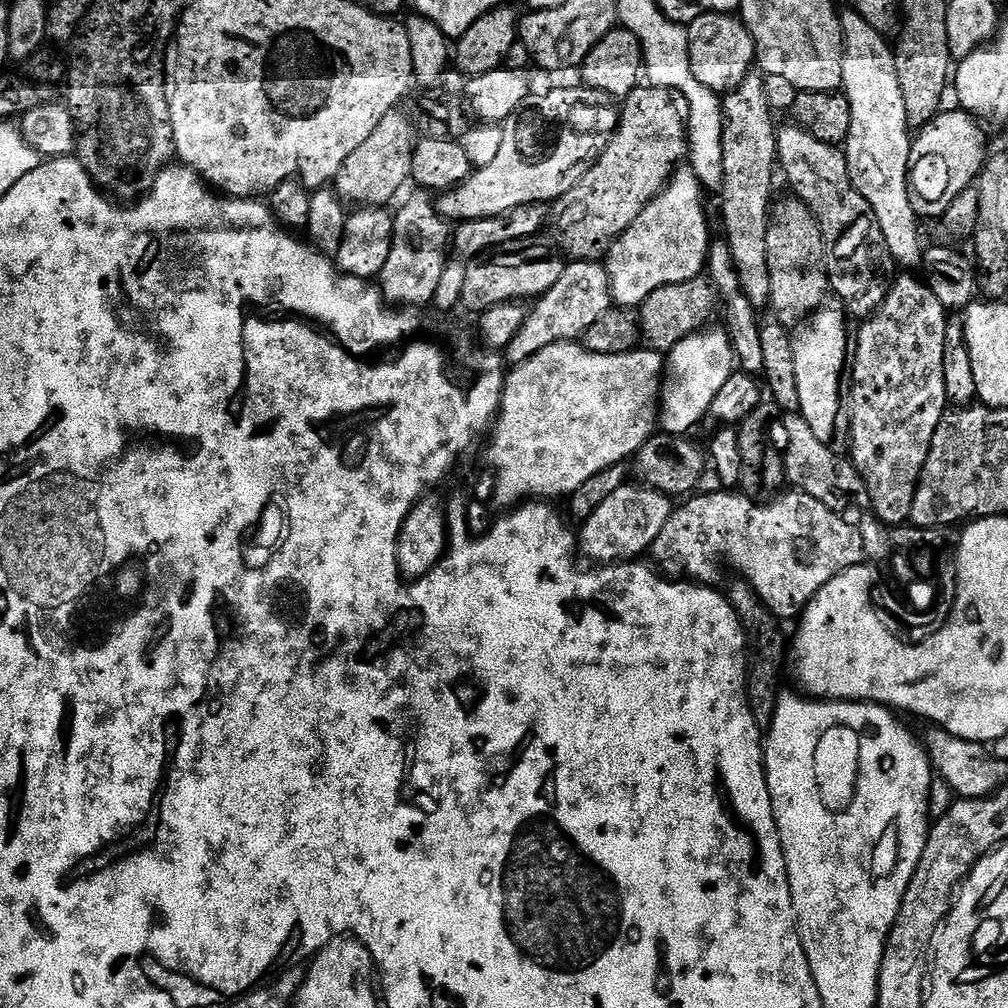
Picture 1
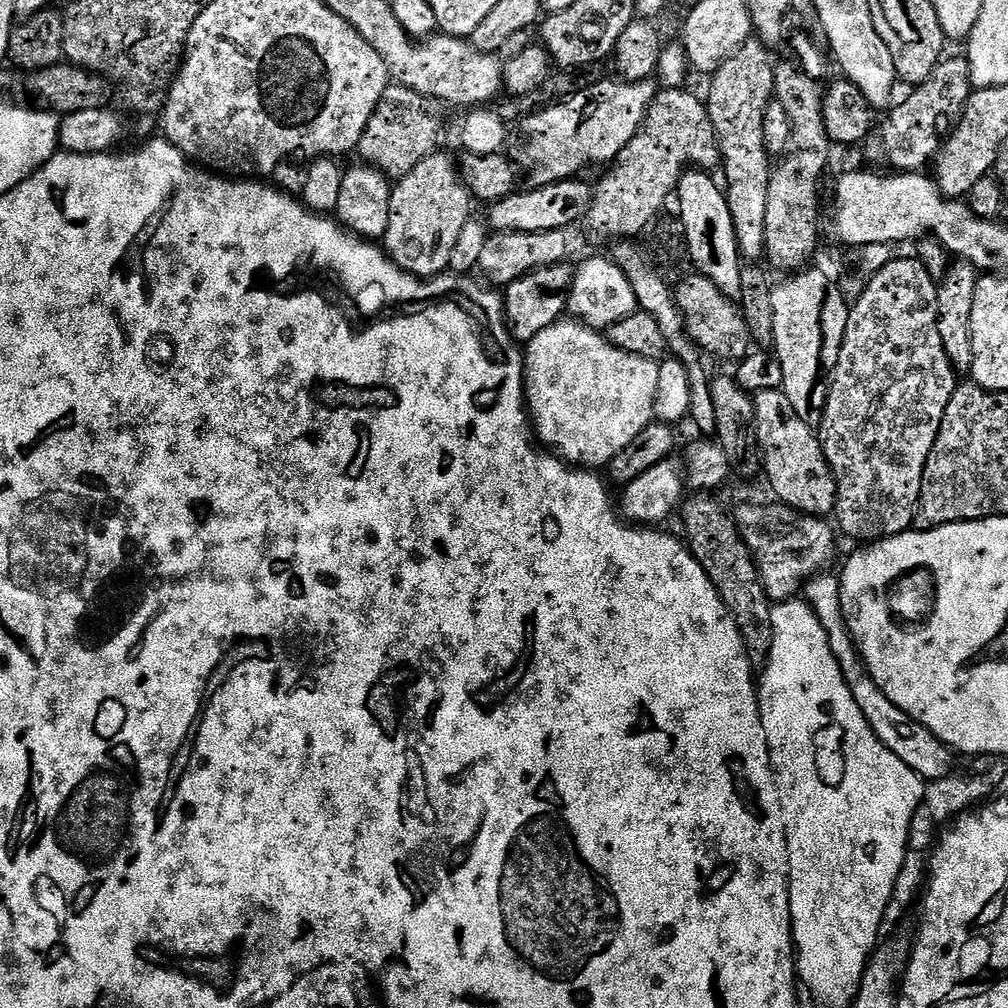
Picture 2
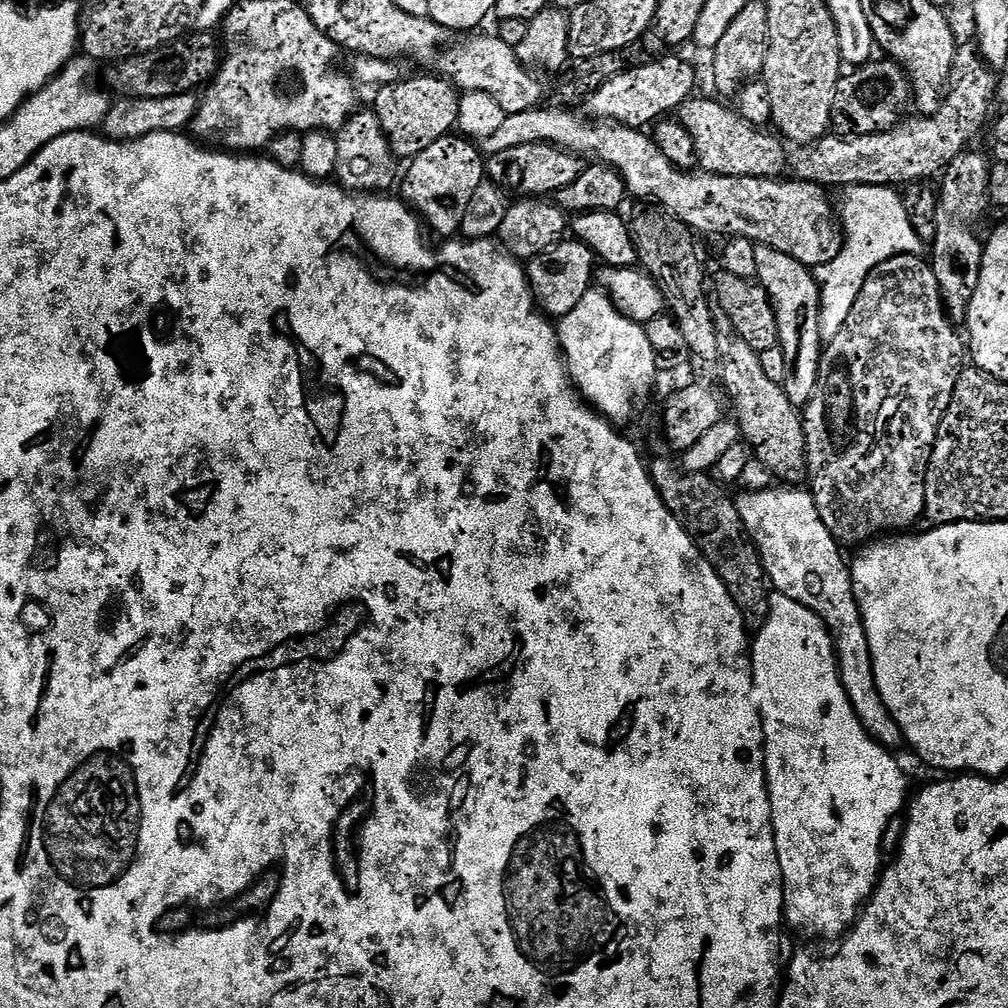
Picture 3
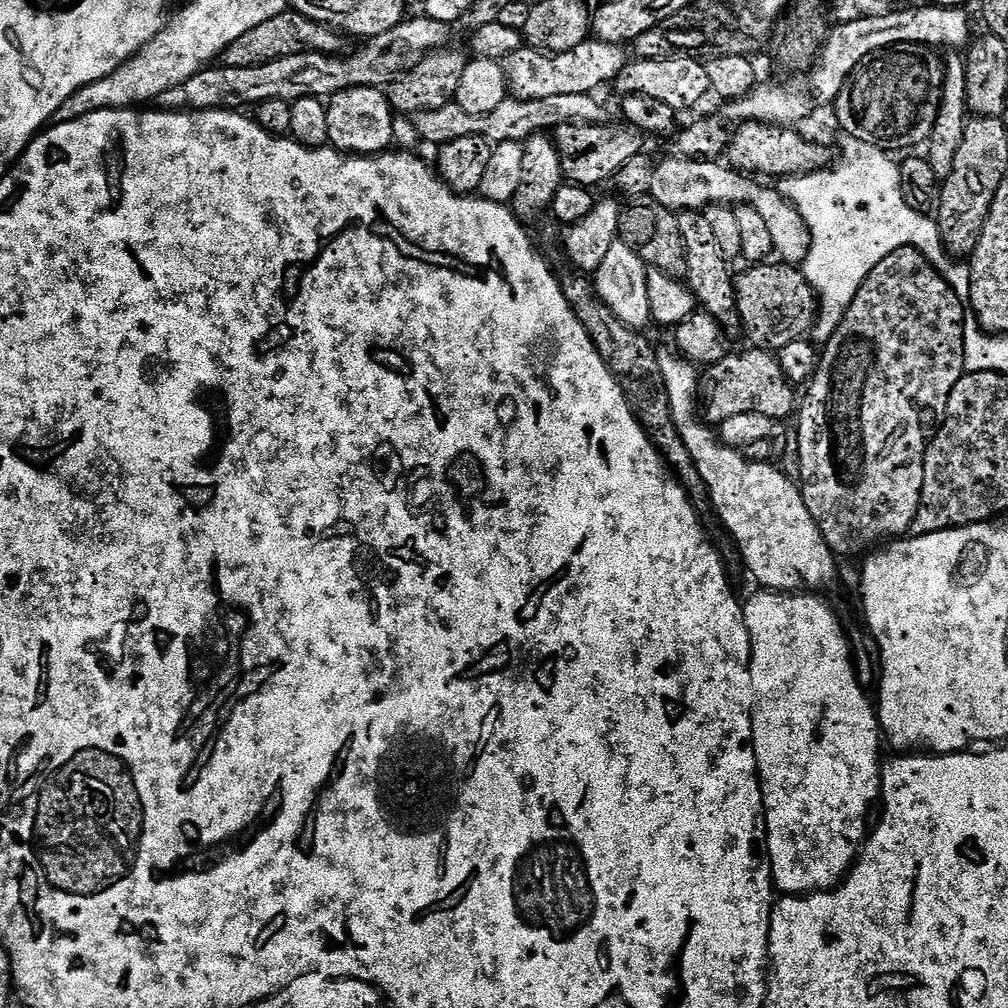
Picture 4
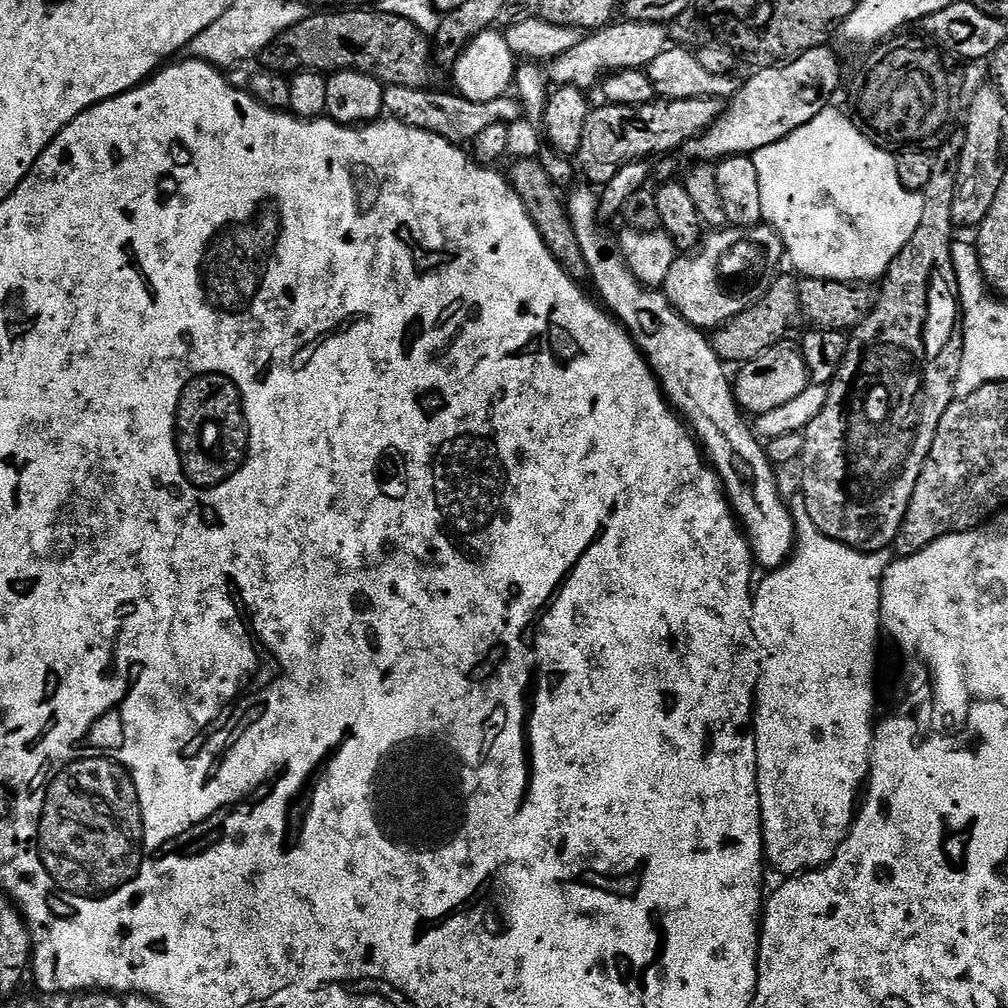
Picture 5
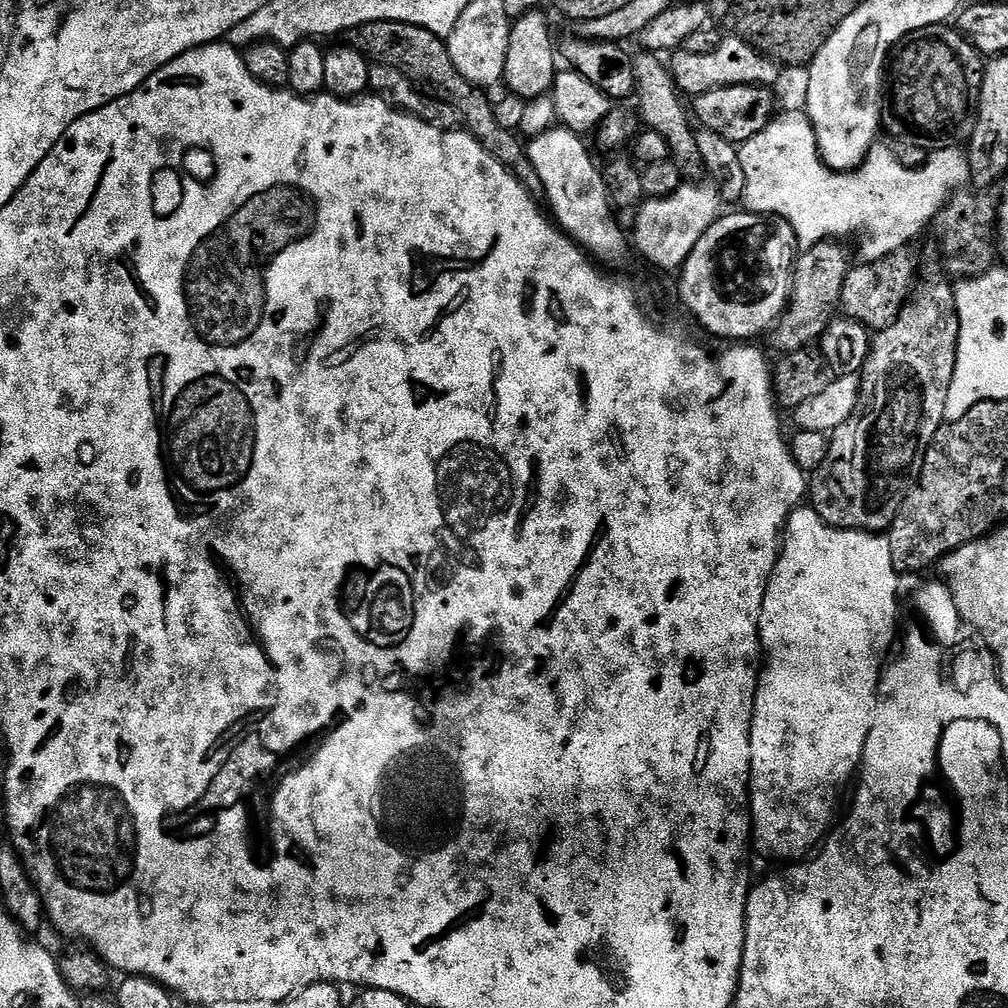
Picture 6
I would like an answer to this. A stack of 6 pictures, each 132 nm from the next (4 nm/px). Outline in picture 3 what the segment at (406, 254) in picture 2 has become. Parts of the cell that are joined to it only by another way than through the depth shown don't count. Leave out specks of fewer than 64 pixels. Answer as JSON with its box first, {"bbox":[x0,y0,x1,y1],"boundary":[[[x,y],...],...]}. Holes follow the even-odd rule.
{"bbox":[402,134,486,240],"boundary":[[[460,134],[438,138],[434,146],[426,146],[422,154],[411,157],[408,173],[403,173],[404,193],[402,198],[440,236],[448,240],[460,232],[460,226],[474,190],[485,183],[486,160],[479,147],[471,139]]]}

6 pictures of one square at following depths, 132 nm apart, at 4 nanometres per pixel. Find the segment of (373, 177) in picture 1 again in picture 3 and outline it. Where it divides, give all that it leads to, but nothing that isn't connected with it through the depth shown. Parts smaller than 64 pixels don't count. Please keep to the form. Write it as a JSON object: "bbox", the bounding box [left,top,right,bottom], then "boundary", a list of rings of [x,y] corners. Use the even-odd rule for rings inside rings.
{"bbox":[374,75,461,158],"boundary":[[[439,75],[401,78],[396,84],[385,84],[376,96],[374,111],[396,158],[422,154],[426,146],[434,146],[438,138],[449,135],[457,127],[461,93],[451,80]]]}

